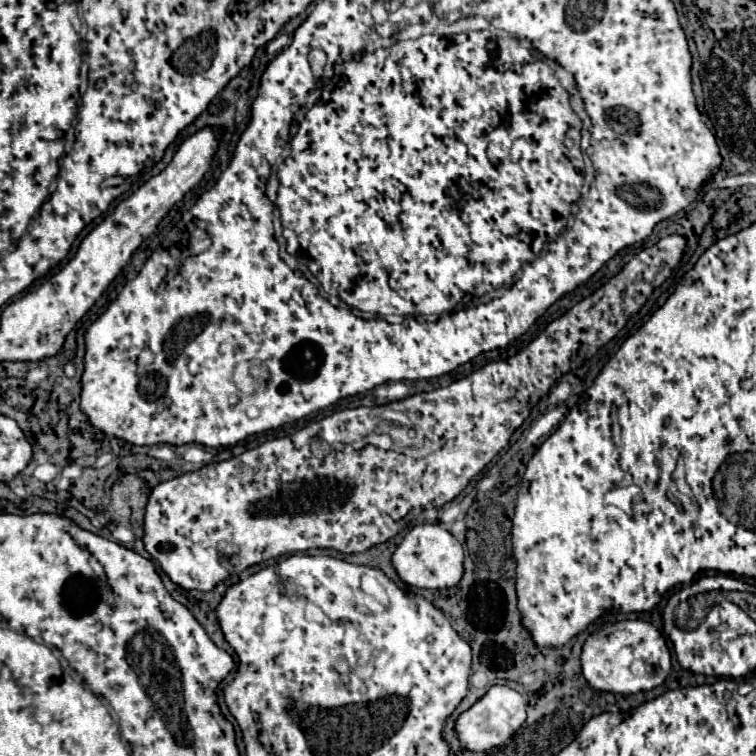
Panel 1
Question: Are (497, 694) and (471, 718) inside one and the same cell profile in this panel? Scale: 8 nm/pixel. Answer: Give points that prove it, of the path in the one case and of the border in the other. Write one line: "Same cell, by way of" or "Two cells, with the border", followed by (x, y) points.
Same cell, by way of (484, 703)

